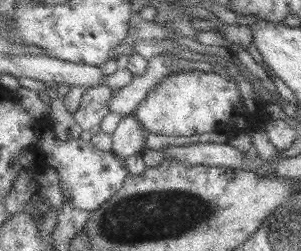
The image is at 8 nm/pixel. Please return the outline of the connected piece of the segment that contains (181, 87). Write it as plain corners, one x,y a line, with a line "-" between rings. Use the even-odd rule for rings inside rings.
192,70
166,76
158,82
156,88
150,90
134,116
145,126
150,133
165,134
168,136
194,136
204,132
221,132
228,137
240,132
249,134
252,126
258,128
267,123
274,113
270,105
262,103
262,110
252,113
246,110
244,100
238,84
234,78
220,76
211,72

